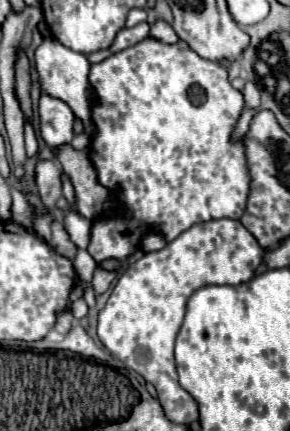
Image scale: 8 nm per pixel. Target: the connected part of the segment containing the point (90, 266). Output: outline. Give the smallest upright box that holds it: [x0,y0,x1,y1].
[73,249,96,283]

